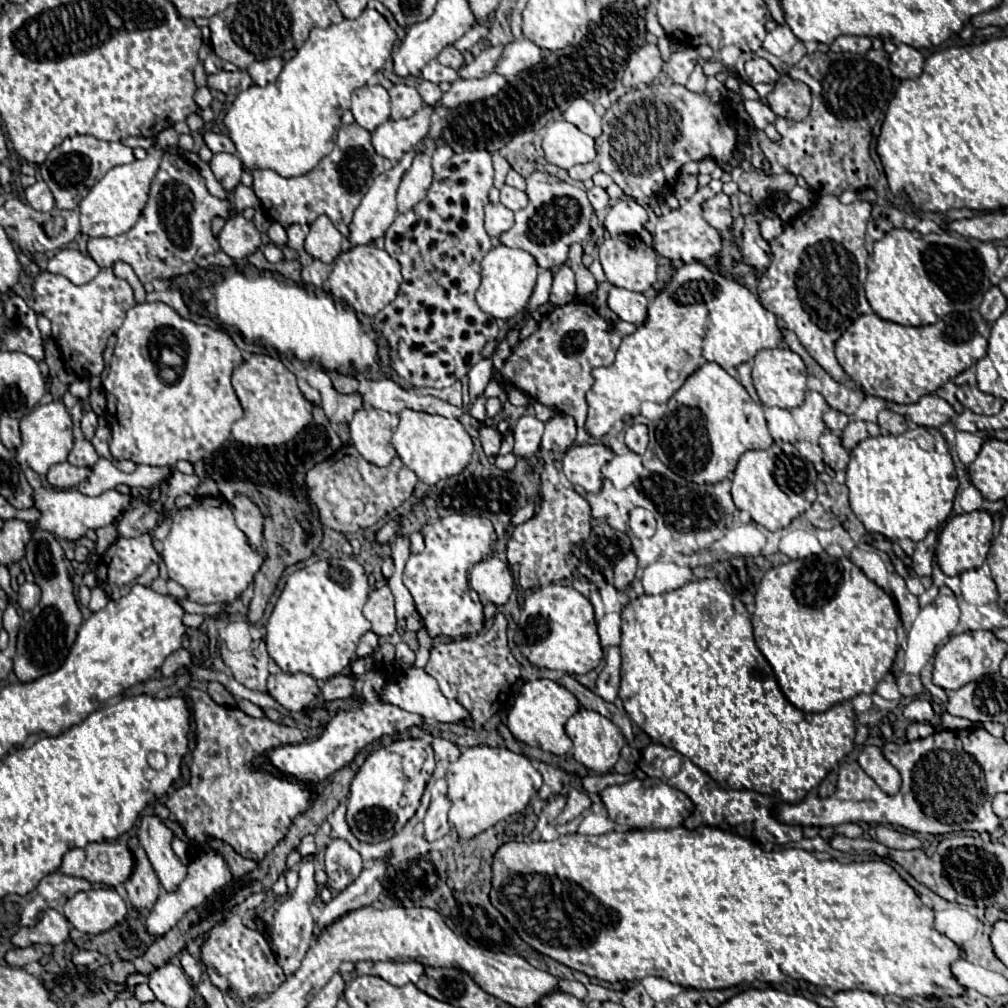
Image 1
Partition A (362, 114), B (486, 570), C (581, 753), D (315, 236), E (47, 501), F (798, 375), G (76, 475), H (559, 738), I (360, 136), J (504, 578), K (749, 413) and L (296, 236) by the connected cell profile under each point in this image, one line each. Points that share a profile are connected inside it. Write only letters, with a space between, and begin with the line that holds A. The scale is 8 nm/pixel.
A
B J
C
D
E
F
G
H
I
K
L

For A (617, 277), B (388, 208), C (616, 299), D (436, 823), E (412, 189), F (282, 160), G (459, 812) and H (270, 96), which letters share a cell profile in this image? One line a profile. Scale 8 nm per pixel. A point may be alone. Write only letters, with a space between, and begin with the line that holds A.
A
B
C
D
E
F H
G

